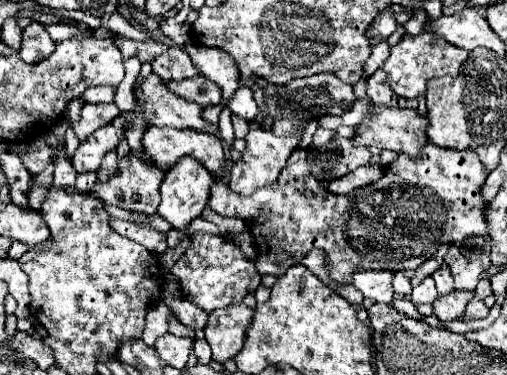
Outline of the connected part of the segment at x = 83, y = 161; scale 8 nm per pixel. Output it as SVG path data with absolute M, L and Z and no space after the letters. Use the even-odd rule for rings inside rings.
M119 116L111 124L93 132L85 144L81 144L73 154L73 166L77 172L97 172L101 160L107 152L117 150L117 146L125 140L125 116Z

